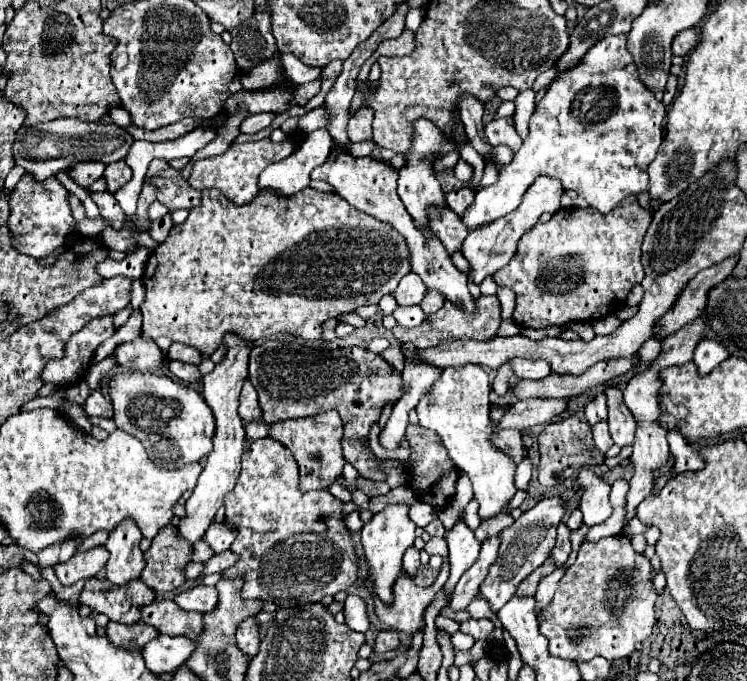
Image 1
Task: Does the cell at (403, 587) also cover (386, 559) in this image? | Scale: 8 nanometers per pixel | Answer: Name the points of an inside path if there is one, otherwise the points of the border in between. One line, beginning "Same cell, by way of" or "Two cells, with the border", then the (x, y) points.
Two cells, with the border (373, 594), (378, 595), (379, 599), (385, 603), (390, 603), (392, 601), (392, 586), (403, 569)

